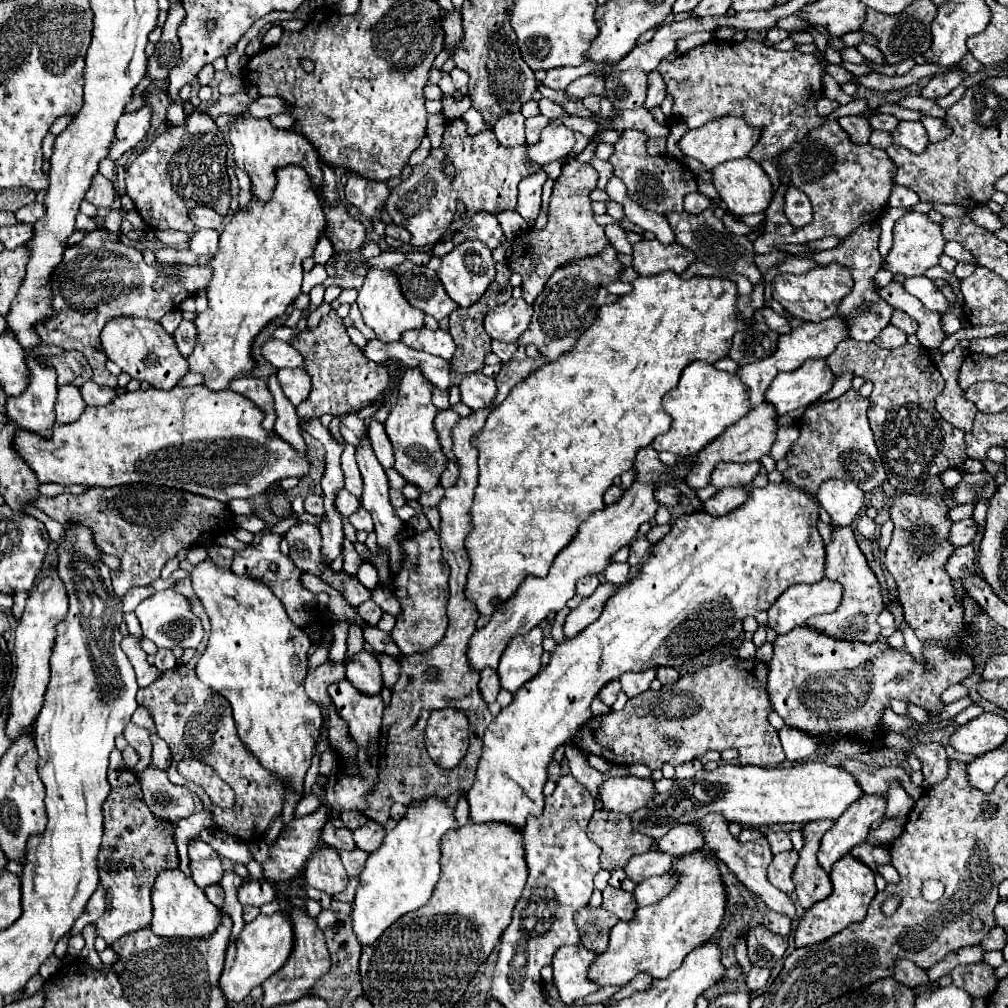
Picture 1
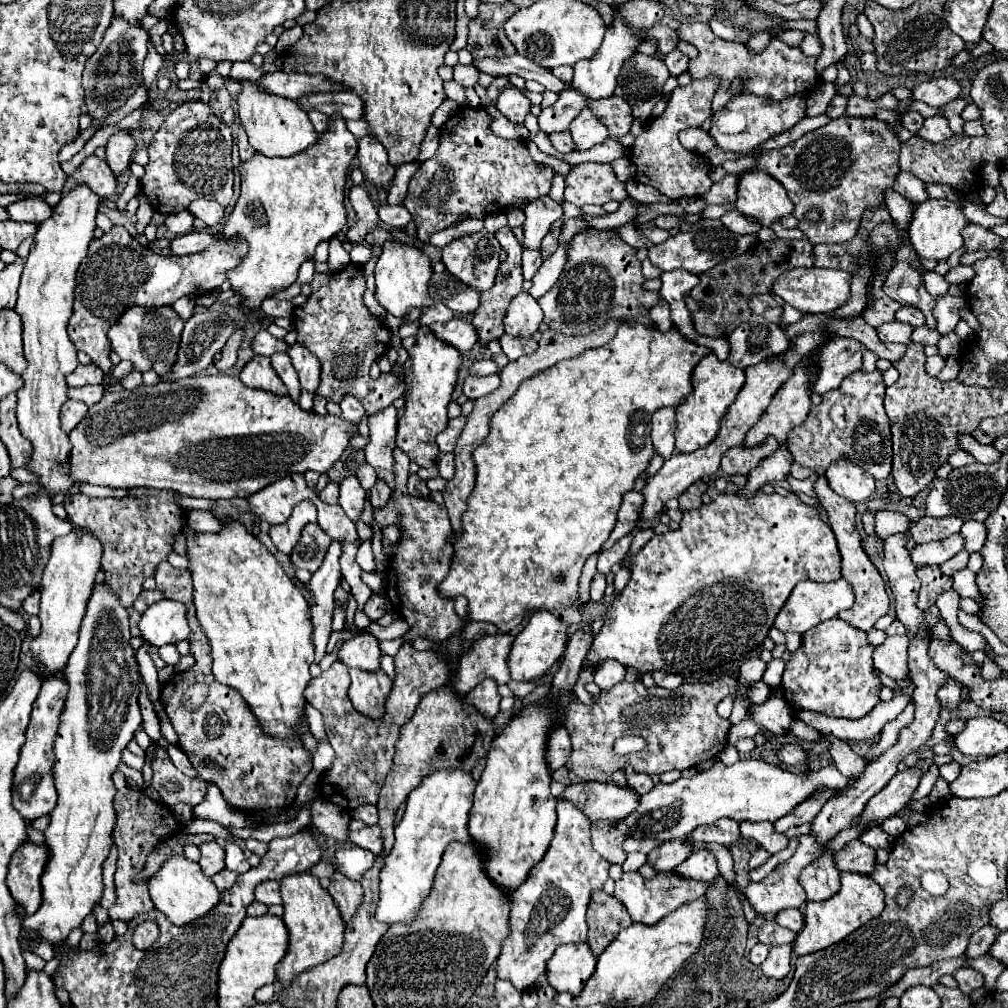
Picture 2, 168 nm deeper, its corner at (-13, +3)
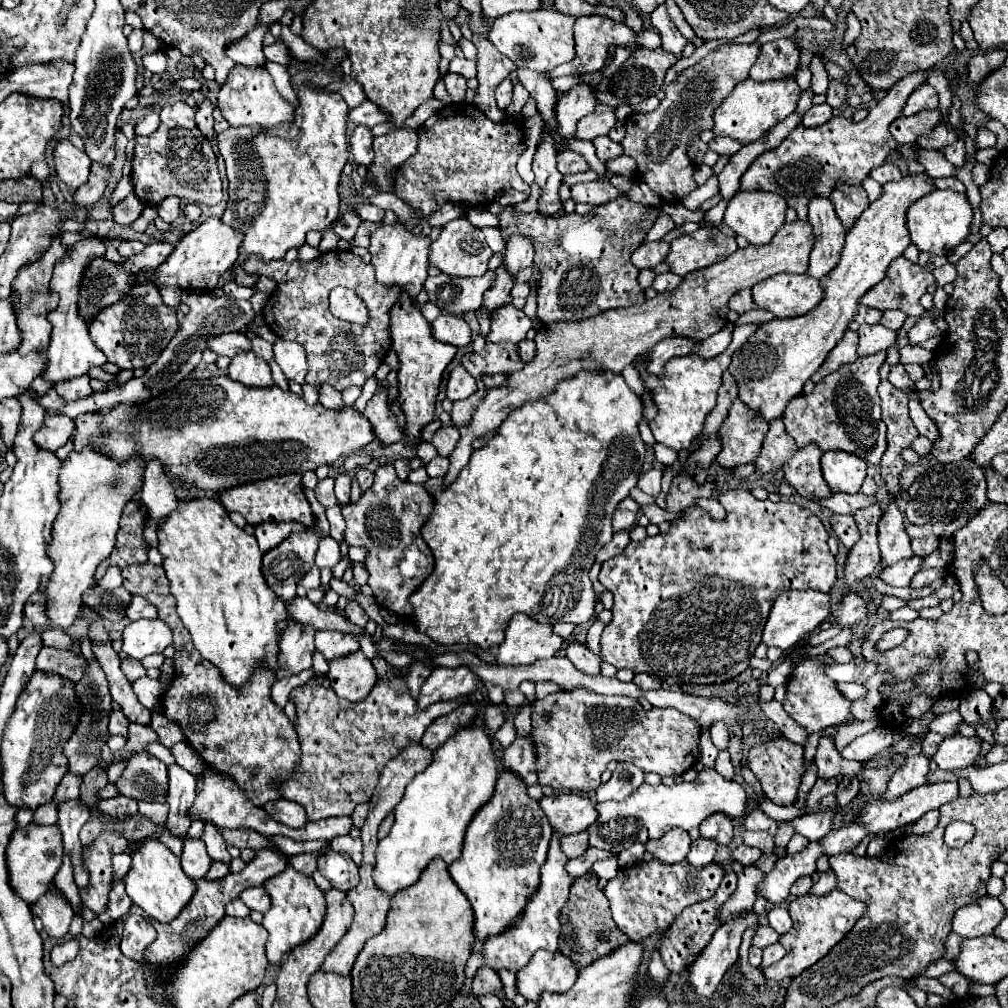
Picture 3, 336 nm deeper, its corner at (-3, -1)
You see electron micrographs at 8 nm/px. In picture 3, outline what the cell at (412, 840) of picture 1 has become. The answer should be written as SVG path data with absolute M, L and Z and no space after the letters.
M479 727L459 729L457 735L453 735L449 741L445 741L437 751L433 763L419 775L413 777L413 781L407 785L403 799L395 807L395 823L387 837L379 839L377 845L377 865L373 869L373 881L375 887L389 897L397 895L399 891L411 887L419 881L423 869L429 865L433 857L443 857L447 863L453 863L461 855L461 845L465 837L465 829L469 819L473 819L475 811L487 803L493 795L493 785L497 779L497 761L491 749L489 737Z

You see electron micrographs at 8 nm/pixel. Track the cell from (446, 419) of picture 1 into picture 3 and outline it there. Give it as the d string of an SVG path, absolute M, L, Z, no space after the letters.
M441 427L431 439L441 457L449 457L457 441L459 441L459 431L455 427Z

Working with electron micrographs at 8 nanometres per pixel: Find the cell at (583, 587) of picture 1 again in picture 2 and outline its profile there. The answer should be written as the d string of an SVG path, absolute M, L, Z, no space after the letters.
M625 535L625 537L621 537L613 547L601 551L601 553L599 553L597 571L603 573L603 575L609 575L609 573L611 573L611 567L613 567L615 563L619 563L619 561L629 553L631 543L633 543L633 535Z

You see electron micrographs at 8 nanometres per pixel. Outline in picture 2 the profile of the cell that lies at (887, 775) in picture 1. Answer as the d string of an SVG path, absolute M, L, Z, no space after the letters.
M831 739L829 741L829 753L835 761L835 767L845 777L859 777L865 771L865 759L859 757L845 741Z

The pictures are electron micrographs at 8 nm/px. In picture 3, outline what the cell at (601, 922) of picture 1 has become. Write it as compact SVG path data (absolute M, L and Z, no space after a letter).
M579 877L573 883L567 907L563 907L561 923L563 923L563 931L559 937L559 941L561 941L559 951L563 955L571 957L577 967L585 967L593 959L611 953L615 947L619 947L627 941L627 937L615 927L615 921L613 921L611 909L609 909L609 901L605 899L605 893L597 887L595 877L593 879Z

